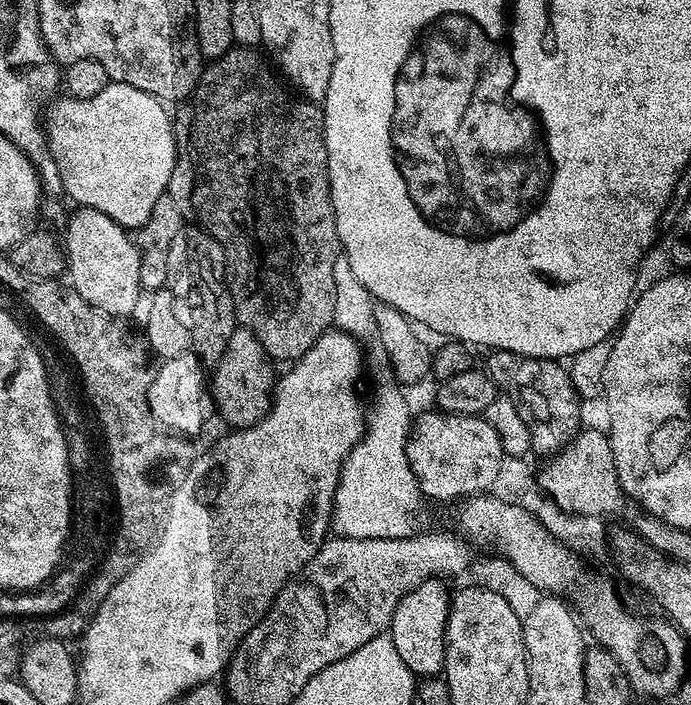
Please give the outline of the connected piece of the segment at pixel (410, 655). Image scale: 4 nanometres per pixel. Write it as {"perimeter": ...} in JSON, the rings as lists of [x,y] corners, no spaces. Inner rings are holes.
{"perimeter":[[[440,578],[422,582],[400,599],[392,615],[390,635],[394,647],[416,678],[436,678],[444,671],[444,639],[450,603],[450,592],[444,589],[444,584]]]}

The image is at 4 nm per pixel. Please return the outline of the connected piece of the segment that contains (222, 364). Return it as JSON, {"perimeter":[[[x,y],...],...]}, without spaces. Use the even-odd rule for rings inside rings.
{"perimeter":[[[237,327],[220,361],[214,365],[210,376],[210,391],[214,397],[218,416],[233,429],[251,428],[259,424],[261,418],[269,412],[274,395],[273,361],[264,353],[264,348],[254,338],[249,328]]]}

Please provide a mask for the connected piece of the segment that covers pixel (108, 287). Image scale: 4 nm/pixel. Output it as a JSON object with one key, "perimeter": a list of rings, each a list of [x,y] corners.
{"perimeter":[[[77,207],[75,209],[76,213],[73,214],[72,217],[69,215],[67,217],[68,220],[68,237],[63,237],[62,243],[66,249],[66,273],[67,279],[71,282],[75,289],[79,289],[79,293],[81,294],[81,298],[86,301],[90,306],[94,306],[97,308],[99,312],[106,313],[107,316],[111,316],[113,318],[128,318],[124,316],[128,316],[132,311],[136,308],[136,303],[139,302],[140,296],[142,300],[142,289],[140,286],[140,250],[139,247],[134,243],[133,237],[132,240],[130,237],[129,229],[124,228],[118,222],[114,222],[114,218],[110,218],[106,214],[102,214],[98,210],[94,210],[93,208],[81,208]]]}

